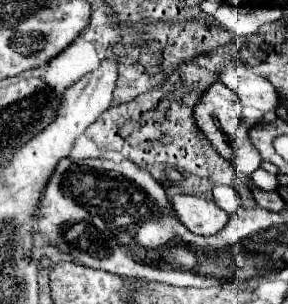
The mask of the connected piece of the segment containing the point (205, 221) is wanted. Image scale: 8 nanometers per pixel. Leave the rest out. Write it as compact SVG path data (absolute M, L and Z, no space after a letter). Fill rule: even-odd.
M174 195L172 205L180 221L190 231L202 231L204 235L214 235L222 231L222 227L228 223L226 211L222 211L214 201L206 201L204 197Z

